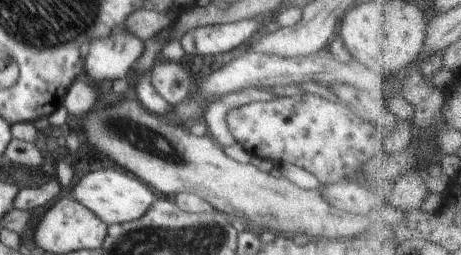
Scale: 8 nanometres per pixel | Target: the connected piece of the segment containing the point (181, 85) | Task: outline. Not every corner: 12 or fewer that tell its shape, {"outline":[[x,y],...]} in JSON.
{"outline":[[162,59],[150,84],[172,105],[191,96],[192,77],[178,61]]}

